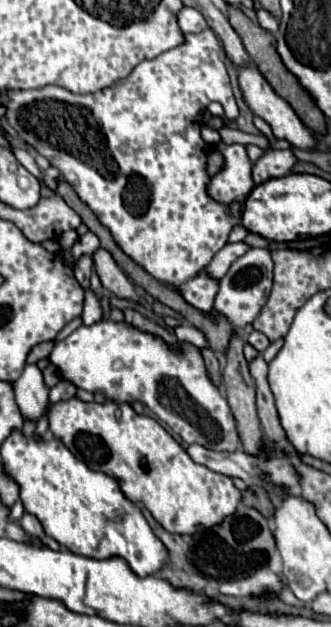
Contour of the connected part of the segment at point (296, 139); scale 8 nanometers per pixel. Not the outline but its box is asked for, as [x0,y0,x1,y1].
[235,61,315,149]

